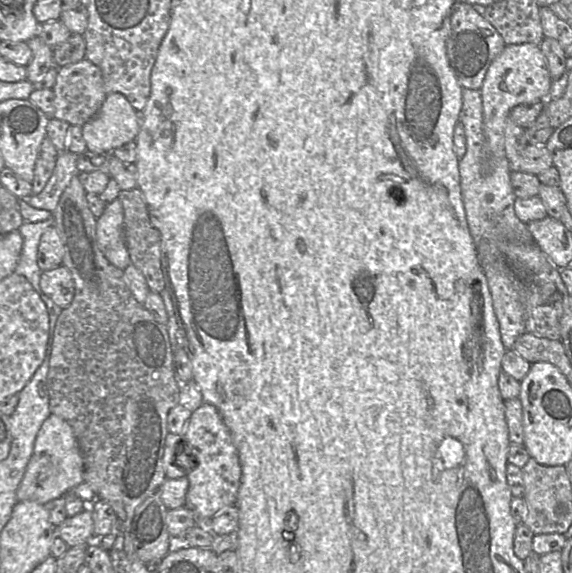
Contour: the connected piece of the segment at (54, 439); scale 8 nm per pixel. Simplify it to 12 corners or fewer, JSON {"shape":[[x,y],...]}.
{"shape":[[50,414],[16,491],[44,505],[83,482],[74,432]]}

